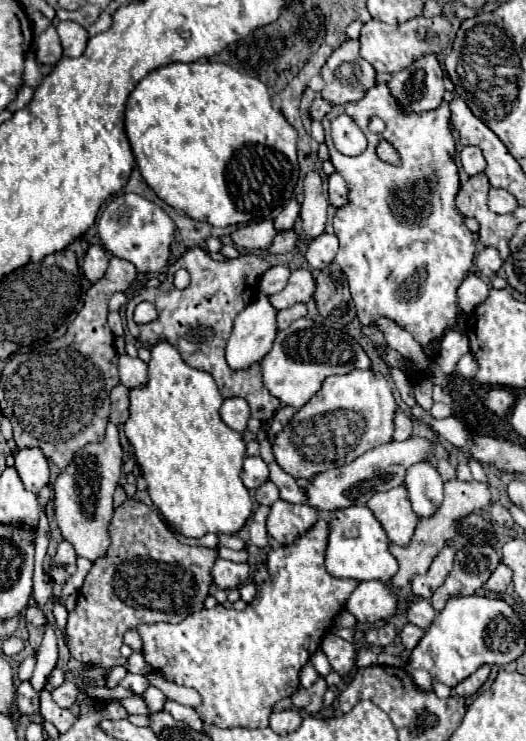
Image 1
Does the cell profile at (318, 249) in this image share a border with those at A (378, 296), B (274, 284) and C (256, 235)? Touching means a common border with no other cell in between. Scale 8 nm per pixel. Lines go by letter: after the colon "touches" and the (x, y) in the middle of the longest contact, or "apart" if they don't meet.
A: touches (338, 246)
B: apart
C: apart

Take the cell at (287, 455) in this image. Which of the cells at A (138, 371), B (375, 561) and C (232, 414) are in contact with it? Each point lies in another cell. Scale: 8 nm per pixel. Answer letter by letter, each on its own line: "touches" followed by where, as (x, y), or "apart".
A: apart
B: apart
C: apart

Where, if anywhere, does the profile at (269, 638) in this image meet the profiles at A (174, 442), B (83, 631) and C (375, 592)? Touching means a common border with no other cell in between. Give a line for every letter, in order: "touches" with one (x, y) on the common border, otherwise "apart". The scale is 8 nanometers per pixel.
A: apart
B: touches (168, 623)
C: touches (350, 596)

